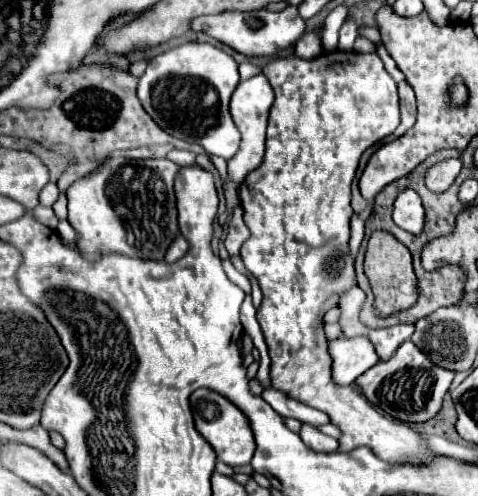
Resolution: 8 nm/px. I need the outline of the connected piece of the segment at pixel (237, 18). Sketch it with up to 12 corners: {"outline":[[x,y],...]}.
{"outline":[[294,6],[198,16],[204,32],[246,56],[274,56],[306,36]]}

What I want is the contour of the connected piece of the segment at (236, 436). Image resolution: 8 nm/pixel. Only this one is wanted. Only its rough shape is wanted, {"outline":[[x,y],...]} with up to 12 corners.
{"outline":[[192,392],[196,430],[228,466],[250,464],[250,424],[220,394]]}

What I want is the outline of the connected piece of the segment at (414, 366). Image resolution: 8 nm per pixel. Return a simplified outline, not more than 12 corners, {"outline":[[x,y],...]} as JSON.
{"outline":[[408,340],[356,378],[370,404],[428,422],[452,384]]}

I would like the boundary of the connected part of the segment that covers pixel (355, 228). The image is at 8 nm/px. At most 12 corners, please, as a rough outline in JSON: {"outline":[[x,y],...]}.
{"outline":[[352,216],[350,254],[356,256],[364,238],[364,222]]}

